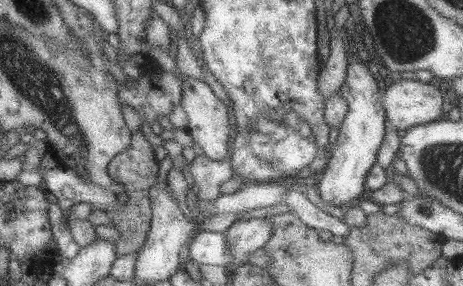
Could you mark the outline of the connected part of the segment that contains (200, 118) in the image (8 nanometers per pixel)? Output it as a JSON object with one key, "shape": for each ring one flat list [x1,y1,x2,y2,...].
{"shape":[[185,76,181,80,181,85,181,106,187,116,186,131,191,136,196,151,204,154,210,160,222,160,229,156,231,151,230,143,228,144,230,125,228,125,226,105,214,95,208,84,203,81]]}

